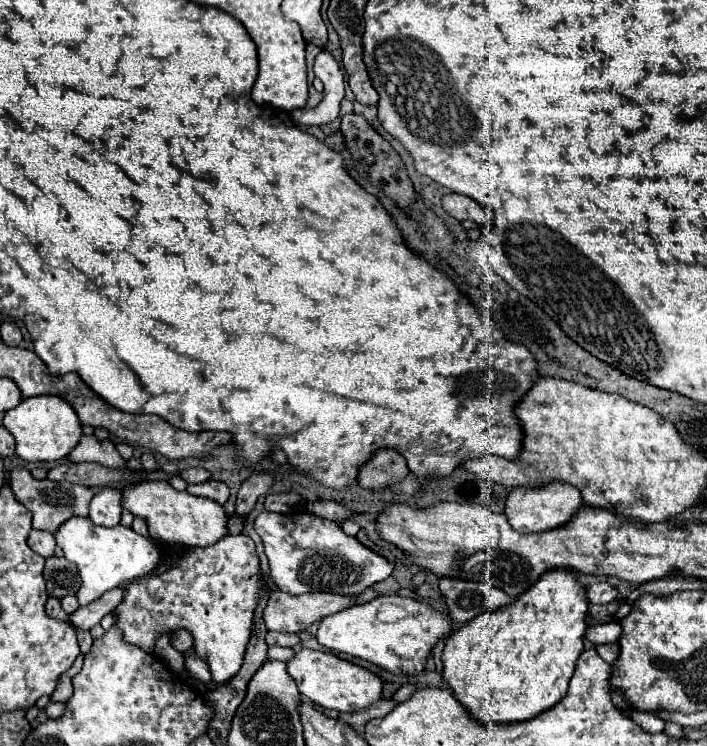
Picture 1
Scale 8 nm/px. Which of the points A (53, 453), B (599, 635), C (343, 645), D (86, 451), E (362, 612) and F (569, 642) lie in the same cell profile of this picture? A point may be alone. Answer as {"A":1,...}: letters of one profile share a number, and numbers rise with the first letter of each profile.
{"A":1,"B":2,"C":3,"D":4,"E":3,"F":5}

